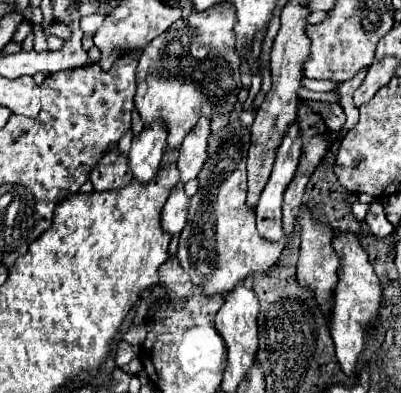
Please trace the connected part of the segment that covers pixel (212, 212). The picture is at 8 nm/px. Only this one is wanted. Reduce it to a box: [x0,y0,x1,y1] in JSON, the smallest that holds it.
[178,119,286,295]

